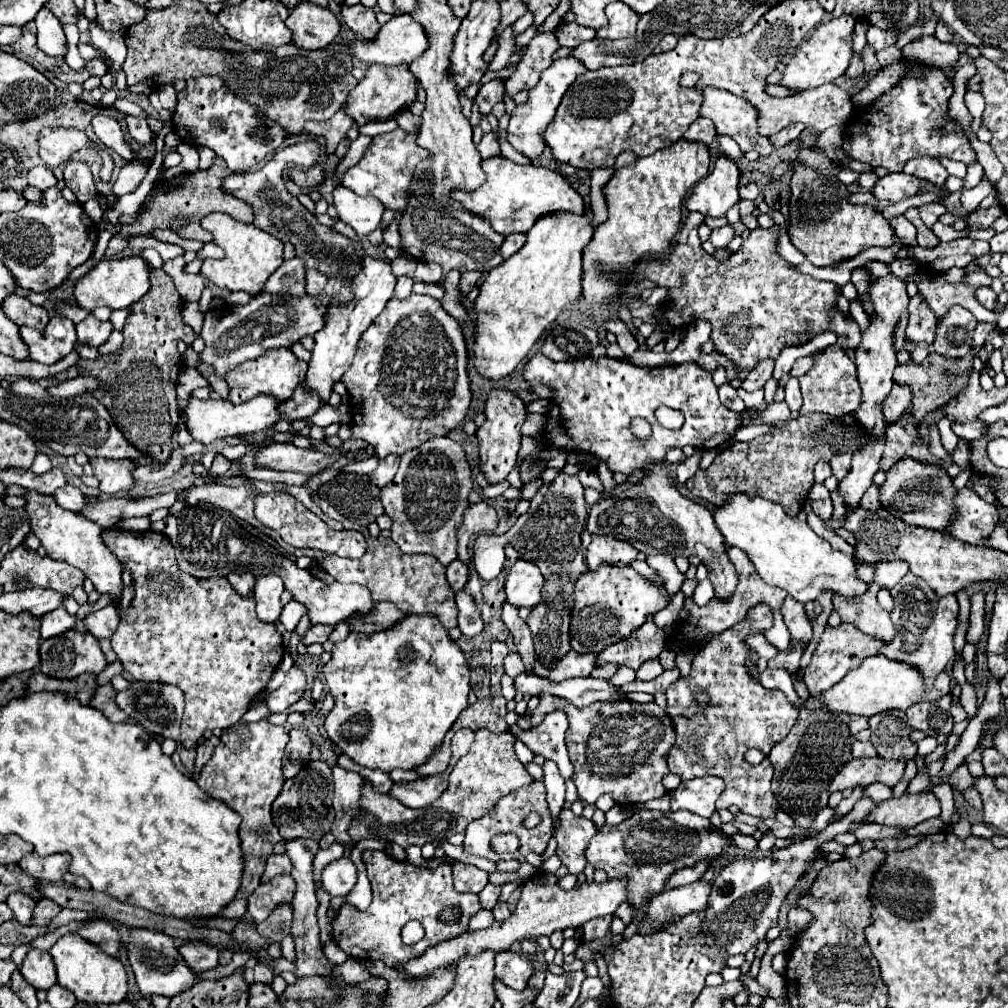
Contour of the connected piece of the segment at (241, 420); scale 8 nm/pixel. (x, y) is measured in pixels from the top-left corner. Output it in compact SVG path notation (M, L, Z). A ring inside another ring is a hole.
M256 395L240 405L224 401L224 399L200 401L196 397L190 397L188 409L186 409L188 431L196 441L202 441L206 445L210 445L212 441L220 437L228 437L228 435L248 435L254 431L266 431L284 417L280 411L280 405L282 401L278 401L274 395Z

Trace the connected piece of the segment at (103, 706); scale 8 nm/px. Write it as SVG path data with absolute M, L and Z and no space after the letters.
M102 685L96 689L96 695L92 699L92 707L100 709L108 719L122 723L122 721L128 721L130 717L124 715L124 711L120 711L120 707L116 705L116 701L114 701L116 695L118 695L118 691L112 685Z

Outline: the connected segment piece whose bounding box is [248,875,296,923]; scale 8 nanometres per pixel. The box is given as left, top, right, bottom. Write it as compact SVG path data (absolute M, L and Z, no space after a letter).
M276 875L268 885L258 887L250 897L248 897L248 913L252 915L254 923L262 923L276 905L280 903L290 903L294 895L294 879L290 875Z

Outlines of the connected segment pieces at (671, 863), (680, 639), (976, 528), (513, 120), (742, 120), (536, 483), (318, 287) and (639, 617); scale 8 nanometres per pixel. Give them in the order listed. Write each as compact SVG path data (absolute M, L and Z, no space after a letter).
M636 811L632 817L628 817L626 821L622 821L620 825L604 825L598 829L598 833L590 839L590 845L586 847L584 855L588 859L588 863L594 869L602 869L608 879L622 879L626 877L628 881L628 899L632 905L636 905L638 909L646 907L650 903L650 897L654 897L656 893L660 893L668 879L684 869L684 867L694 867L698 861L704 859L718 859L726 849L730 847L730 837L724 835L722 831L718 831L710 819L704 819L700 815L692 815L690 811Z
M728 547L726 549L732 565L736 567L736 573L738 573L738 585L734 589L734 593L728 597L728 599L718 599L718 597L712 597L708 605L704 607L698 607L694 603L694 597L688 597L684 601L684 609L688 611L688 617L684 621L678 621L676 627L674 627L674 633L672 633L672 639L668 639L668 645L670 647L676 647L674 651L696 651L698 647L702 647L702 643L708 643L710 639L714 639L720 631L732 627L734 623L738 623L750 607L754 607L756 603L768 603L768 607L772 607L772 613L774 616L774 629L768 629L768 641L778 649L778 651L786 651L788 649L788 643L790 643L790 631L788 627L784 625L782 621L782 613L780 609L784 597L788 594L779 587L774 587L766 584L754 571L752 563L748 561L748 557L744 553L740 553L736 547Z
M972 471L970 481L958 491L956 505L960 507L960 515L956 515L956 523L950 527L952 535L970 545L986 545L999 519L998 509L992 503L986 503L970 485L978 479L980 475Z
M564 57L564 59L556 59L540 77L540 83L528 91L528 103L526 105L518 105L510 117L510 125L508 125L508 143L524 153L530 159L536 159L542 155L546 143L544 143L544 131L546 125L554 119L556 109L564 97L564 93L568 91L568 87L576 81L578 75L582 75L586 71L584 63L580 63L576 57Z
M706 87L704 91L704 103L702 103L702 109L700 109L700 115L702 117L708 117L714 121L716 125L716 131L718 133L724 133L728 137L732 137L742 151L758 151L760 155L770 155L776 147L772 145L772 141L768 137L762 137L758 133L758 119L760 119L760 111L750 105L748 101L744 101L742 97L730 93L730 91L724 91L724 89L716 89L716 87Z
M538 477L538 479L532 479L532 481L524 483L524 485L522 485L522 489L520 489L520 499L532 499L532 497L534 497L534 493L536 493L542 485L544 485L542 477Z
M306 269L306 293L308 295L312 295L312 297L320 295L324 291L326 283L328 283L328 279L324 275L320 275L320 271L308 271Z
M600 565L596 571L586 571L574 587L570 647L576 653L598 653L608 647L608 643L616 643L624 635L630 635L632 627L640 627L646 615L658 613L666 607L666 603L668 601L660 595L660 591L632 567Z

